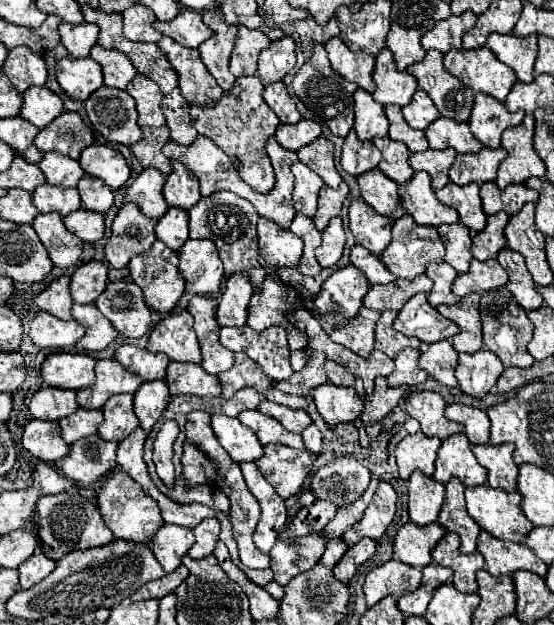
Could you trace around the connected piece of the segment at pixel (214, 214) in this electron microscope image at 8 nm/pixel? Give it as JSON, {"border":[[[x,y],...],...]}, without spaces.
{"border":[[[221,190],[213,196],[201,198],[191,210],[189,210],[189,236],[191,238],[207,238],[217,244],[219,258],[225,266],[225,274],[231,276],[239,270],[247,270],[251,276],[253,290],[259,290],[259,284],[263,282],[267,270],[259,264],[259,250],[257,250],[257,220],[259,214],[255,212],[253,204],[249,200],[239,198],[233,192]]]}

